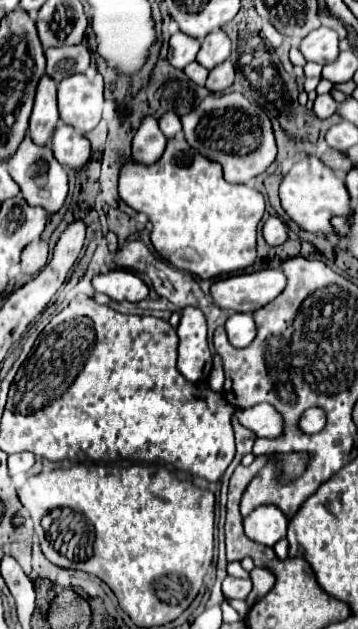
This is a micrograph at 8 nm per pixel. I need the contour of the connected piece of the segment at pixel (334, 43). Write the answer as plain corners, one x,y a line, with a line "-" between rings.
322,26
318,30
312,30
306,38
302,38
298,50
306,60
312,60
318,64
334,62
334,58
338,56
338,34

